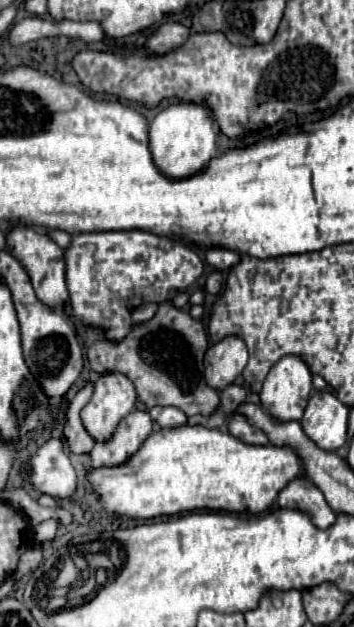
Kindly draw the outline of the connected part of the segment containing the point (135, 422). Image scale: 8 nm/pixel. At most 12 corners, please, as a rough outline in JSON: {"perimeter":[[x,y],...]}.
{"perimeter":[[132,410],[108,442],[96,442],[92,468],[126,462],[150,436],[148,412]]}

